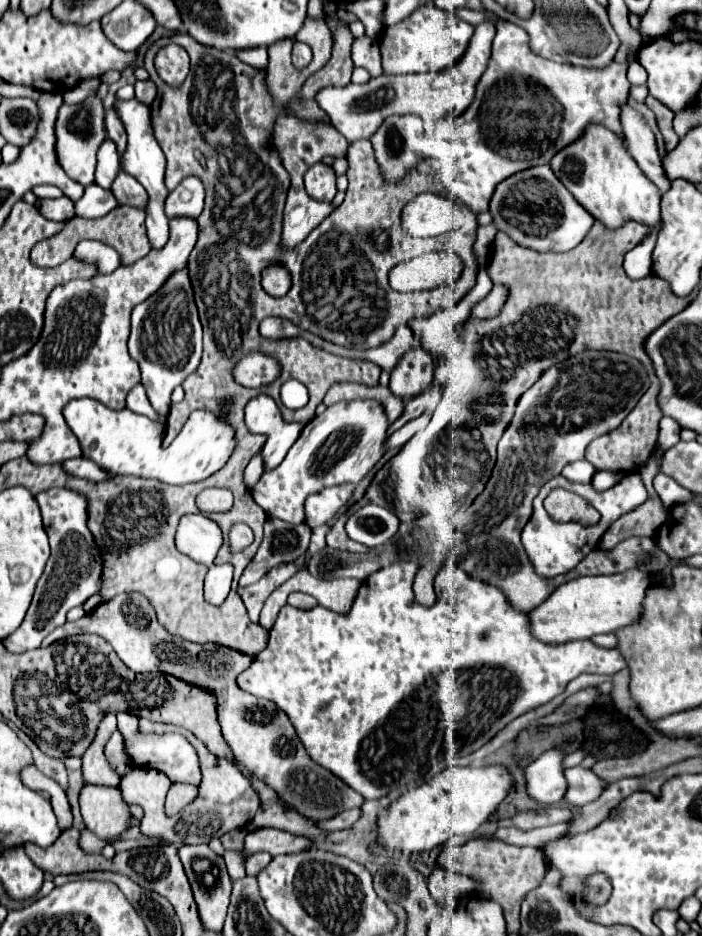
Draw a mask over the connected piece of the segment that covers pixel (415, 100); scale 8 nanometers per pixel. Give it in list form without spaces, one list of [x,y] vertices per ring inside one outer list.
[[[484,22],[476,26],[476,32],[470,40],[470,46],[460,62],[454,66],[434,74],[406,74],[406,76],[380,76],[372,78],[368,84],[348,84],[344,88],[324,88],[318,92],[316,100],[320,108],[330,116],[332,126],[344,134],[348,142],[372,138],[372,134],[380,128],[384,118],[392,114],[416,114],[424,120],[440,120],[446,114],[454,112],[456,116],[462,114],[474,98],[476,82],[488,68],[488,58],[492,54],[492,38],[494,38],[494,24]]]

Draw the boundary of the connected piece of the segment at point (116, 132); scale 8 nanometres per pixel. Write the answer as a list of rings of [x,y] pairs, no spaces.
[[[108,110],[106,112],[106,130],[108,130],[108,138],[116,144],[116,150],[118,150],[118,156],[120,156],[120,162],[122,162],[122,156],[124,156],[124,150],[126,150],[126,130],[120,122],[120,118],[116,116],[114,110]]]

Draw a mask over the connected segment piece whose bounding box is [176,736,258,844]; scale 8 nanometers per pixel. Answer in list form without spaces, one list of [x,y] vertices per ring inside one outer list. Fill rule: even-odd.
[[[192,736],[188,742],[192,742],[198,750],[204,778],[198,788],[198,798],[176,816],[176,842],[198,844],[198,838],[200,838],[200,842],[202,840],[208,842],[214,836],[222,836],[222,834],[230,832],[232,828],[246,826],[256,814],[258,798],[256,798],[256,792],[250,788],[248,780],[244,778],[244,774],[232,762],[210,754],[210,750],[200,740],[194,740]]]

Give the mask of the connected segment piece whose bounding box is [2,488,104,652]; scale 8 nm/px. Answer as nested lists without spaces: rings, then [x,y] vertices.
[[[52,488],[36,494],[42,510],[44,528],[50,538],[50,560],[34,592],[34,600],[26,612],[26,618],[18,630],[14,630],[2,644],[10,652],[28,652],[40,648],[42,640],[66,622],[66,614],[74,606],[82,606],[90,596],[100,592],[102,576],[102,552],[96,546],[92,532],[88,530],[88,500],[72,488]]]

